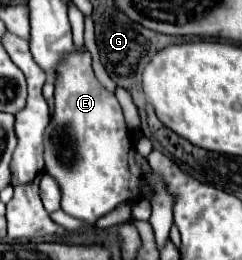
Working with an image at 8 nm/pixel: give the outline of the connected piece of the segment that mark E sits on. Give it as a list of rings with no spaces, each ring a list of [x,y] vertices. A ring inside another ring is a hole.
[[[72,53],[68,69],[54,85],[56,109],[44,143],[46,173],[52,173],[62,189],[62,211],[94,227],[118,203],[140,197],[142,173],[134,161],[134,145],[118,99],[96,81],[90,53]]]

